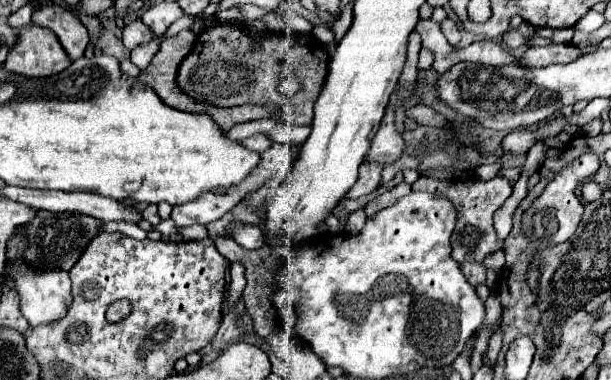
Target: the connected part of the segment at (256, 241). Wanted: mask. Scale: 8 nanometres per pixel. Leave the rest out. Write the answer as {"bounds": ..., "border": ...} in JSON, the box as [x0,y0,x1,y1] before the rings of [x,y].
{"bounds":[230,222,264,250],"border":[[[236,222],[230,224],[230,232],[234,234],[234,240],[246,250],[256,250],[264,246],[264,236],[258,226],[242,226],[240,222]]]}

